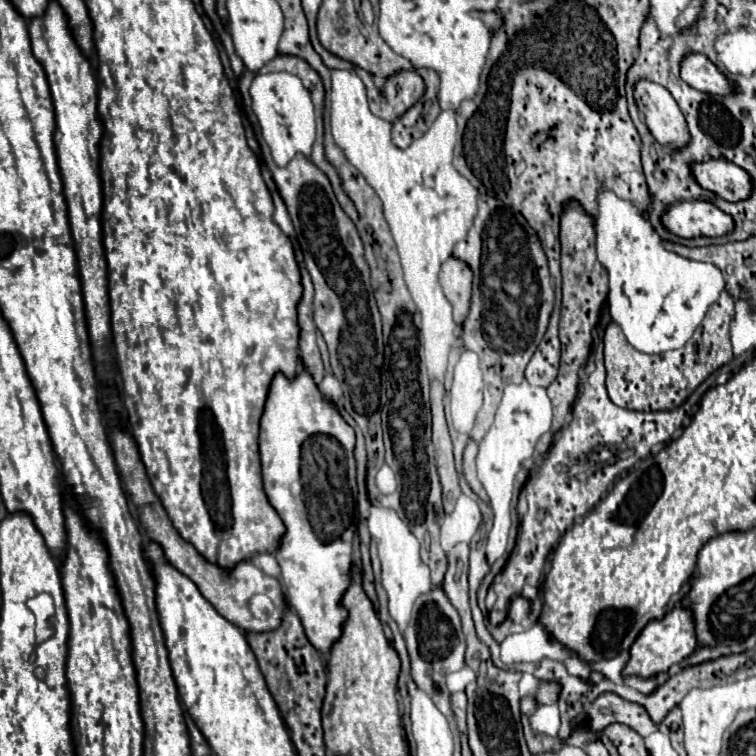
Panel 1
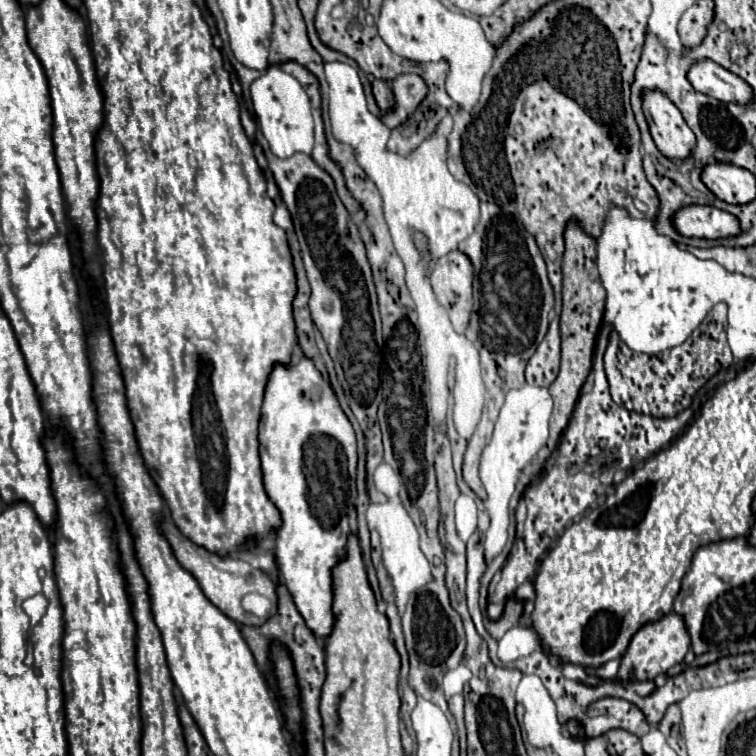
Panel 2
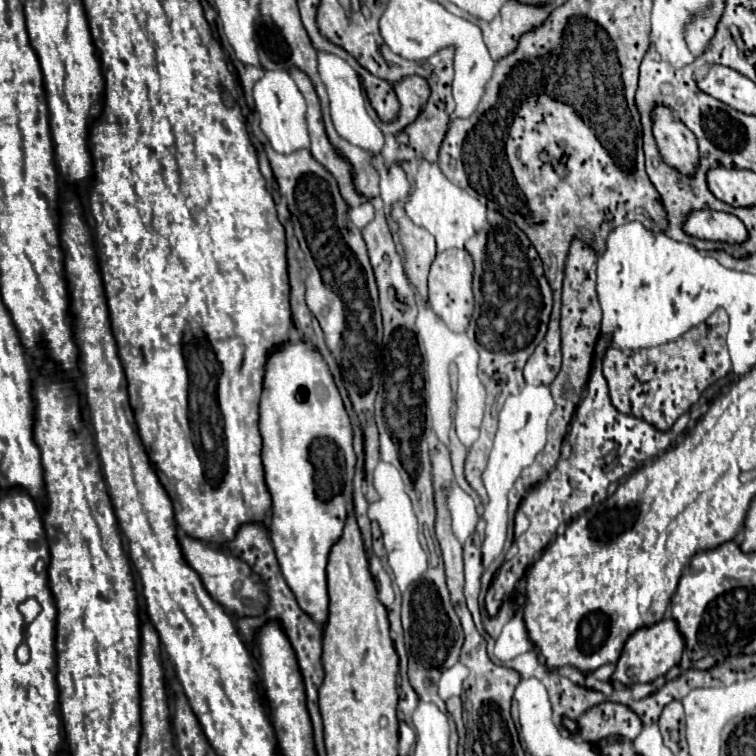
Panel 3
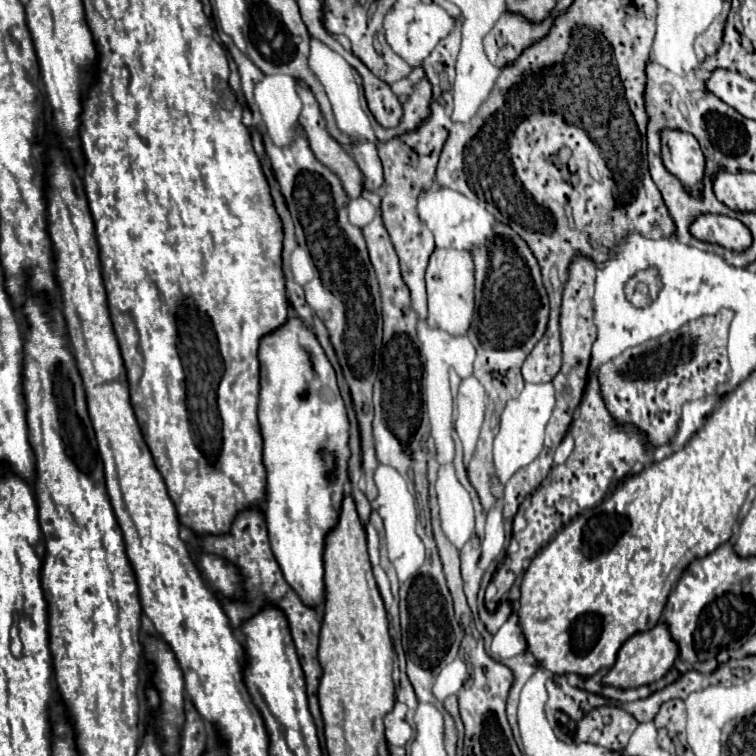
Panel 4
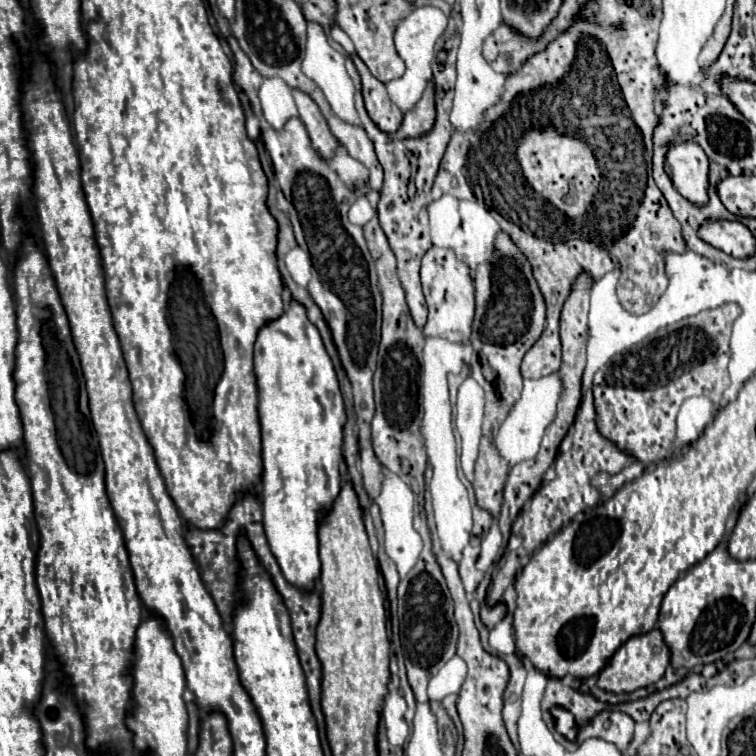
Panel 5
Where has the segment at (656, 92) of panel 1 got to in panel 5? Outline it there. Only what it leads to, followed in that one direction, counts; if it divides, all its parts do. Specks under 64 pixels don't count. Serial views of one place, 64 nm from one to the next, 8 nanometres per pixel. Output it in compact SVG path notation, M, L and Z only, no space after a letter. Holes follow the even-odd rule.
M696 142L670 144L664 168L684 198L698 206L708 202L708 158Z

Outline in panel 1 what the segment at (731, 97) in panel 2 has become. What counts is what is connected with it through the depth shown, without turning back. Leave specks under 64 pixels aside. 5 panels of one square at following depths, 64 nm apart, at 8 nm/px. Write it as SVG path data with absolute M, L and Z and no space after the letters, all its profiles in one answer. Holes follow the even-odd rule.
M698 52L686 54L686 58L680 64L680 76L686 84L690 84L700 92L720 96L730 94L730 82L704 54Z

